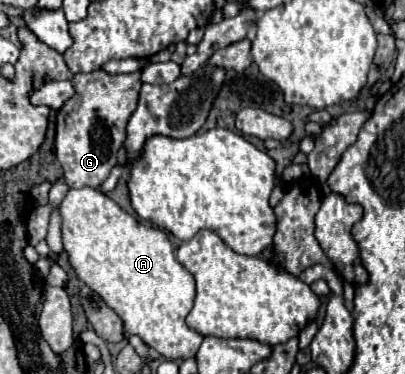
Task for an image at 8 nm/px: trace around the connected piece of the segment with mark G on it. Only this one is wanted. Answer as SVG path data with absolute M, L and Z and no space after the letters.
M104 70L90 74L76 74L76 94L64 102L56 116L56 156L64 168L68 186L76 182L76 188L98 188L116 166L116 154L126 138L126 122L136 110L140 92L140 74L116 74L110 76Z

